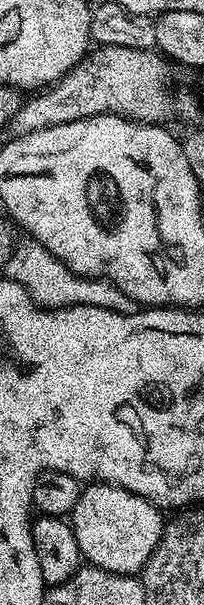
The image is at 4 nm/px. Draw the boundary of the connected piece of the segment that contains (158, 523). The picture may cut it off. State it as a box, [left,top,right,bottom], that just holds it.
[70,482,166,576]

